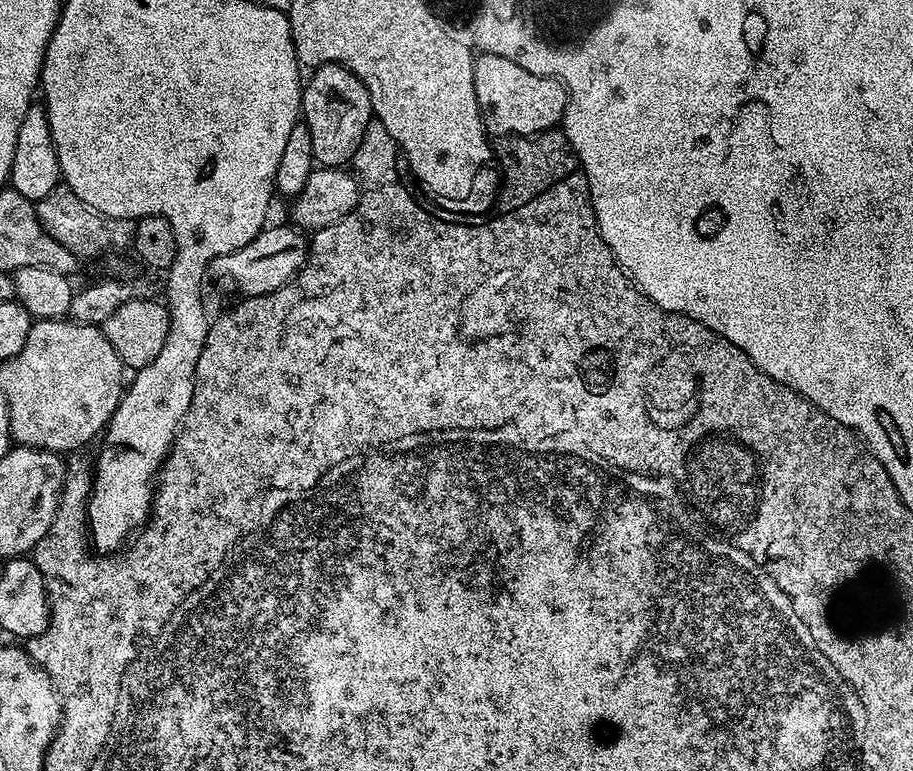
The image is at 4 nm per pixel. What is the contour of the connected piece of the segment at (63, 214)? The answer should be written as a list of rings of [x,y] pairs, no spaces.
[[[58,186],[50,190],[46,198],[35,201],[35,206],[44,231],[50,234],[50,238],[62,242],[62,246],[66,246],[81,257],[132,248],[136,221],[104,216],[98,210],[94,210],[94,206],[86,206],[86,202],[82,202],[82,198],[78,198],[78,194],[74,194],[74,190],[70,190],[67,186]]]

